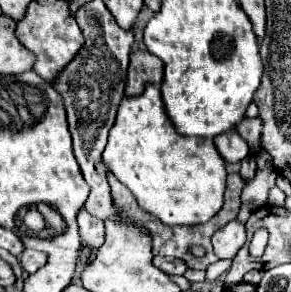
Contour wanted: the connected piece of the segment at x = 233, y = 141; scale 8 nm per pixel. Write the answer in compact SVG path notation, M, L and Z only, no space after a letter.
M223 132L223 136L215 138L215 146L219 154L225 158L225 162L241 162L249 156L247 142L239 136L239 132Z

